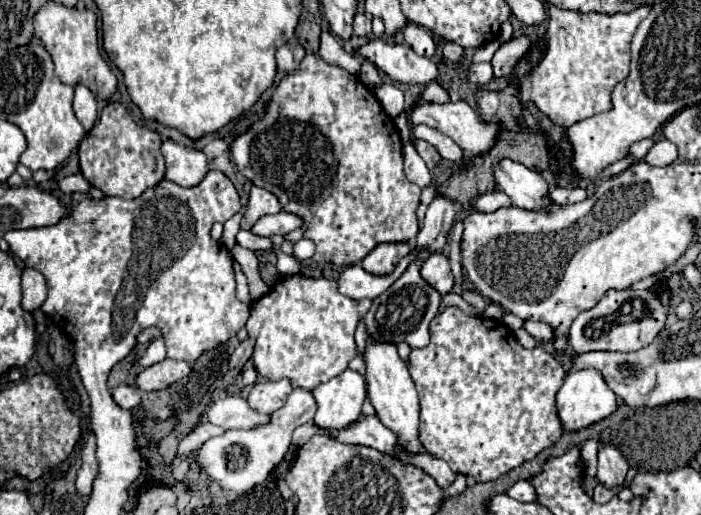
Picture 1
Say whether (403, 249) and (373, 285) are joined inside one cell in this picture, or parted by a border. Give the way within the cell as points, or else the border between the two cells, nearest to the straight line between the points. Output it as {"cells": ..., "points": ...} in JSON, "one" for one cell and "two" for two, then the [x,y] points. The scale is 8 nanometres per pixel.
{"cells":"two","points":[[360,263],[369,274],[386,276],[391,274],[397,267],[397,264],[413,250]]}

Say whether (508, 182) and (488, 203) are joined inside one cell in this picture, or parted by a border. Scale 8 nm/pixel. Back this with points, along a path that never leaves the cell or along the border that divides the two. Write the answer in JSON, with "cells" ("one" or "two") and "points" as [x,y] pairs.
{"cells":"two","points":[[498,189],[505,192],[505,194],[509,196],[509,198],[513,201],[514,205]]}

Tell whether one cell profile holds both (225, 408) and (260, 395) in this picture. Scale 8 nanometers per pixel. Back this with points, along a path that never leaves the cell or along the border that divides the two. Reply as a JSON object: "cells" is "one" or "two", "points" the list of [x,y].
{"cells":"two","points":[[245,395],[247,402],[249,403],[249,406],[254,411],[259,412],[259,414],[270,415]]}

